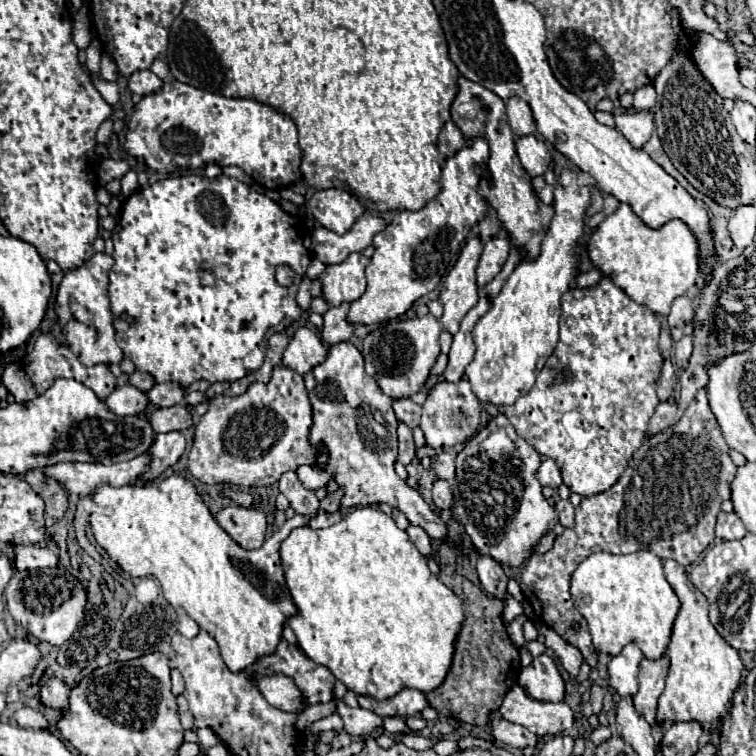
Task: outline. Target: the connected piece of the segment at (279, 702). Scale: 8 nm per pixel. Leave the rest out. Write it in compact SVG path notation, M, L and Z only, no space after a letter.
M264 676L256 680L256 686L264 694L264 698L286 712L302 710L302 694L296 684L286 676Z

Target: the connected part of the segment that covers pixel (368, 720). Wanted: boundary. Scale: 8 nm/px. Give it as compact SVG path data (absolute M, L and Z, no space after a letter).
M342 699L337 701L336 712L342 718L344 730L348 734L354 734L354 736L372 734L376 728L382 726L382 718L380 716L376 716L374 712L364 710L359 706L357 708L349 707Z

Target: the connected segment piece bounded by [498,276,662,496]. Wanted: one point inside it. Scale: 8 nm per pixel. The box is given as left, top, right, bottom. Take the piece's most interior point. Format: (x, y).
(588, 410)

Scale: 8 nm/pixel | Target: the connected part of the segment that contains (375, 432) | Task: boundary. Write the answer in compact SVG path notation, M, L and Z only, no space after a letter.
M352 342L330 346L326 360L308 372L304 382L314 410L310 442L326 444L328 448L330 462L326 472L332 472L334 480L344 488L340 508L386 502L404 512L410 524L422 526L432 540L446 538L446 522L424 502L416 488L408 486L408 482L394 472L394 460L398 454L398 420L392 410L392 398L378 388L372 376L366 374L364 358L358 348Z

